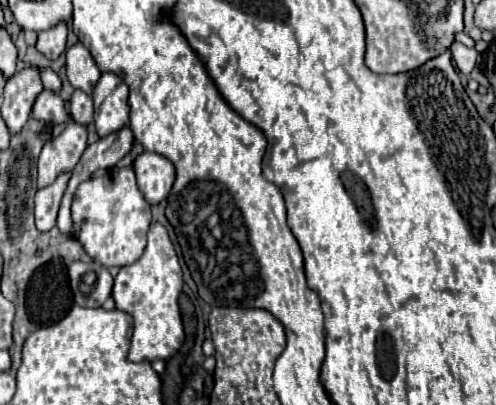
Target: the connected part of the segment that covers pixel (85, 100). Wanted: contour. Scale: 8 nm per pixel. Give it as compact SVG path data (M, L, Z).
M80 89L74 91L74 95L70 97L70 115L76 123L80 125L88 125L92 123L92 115L94 115L94 107L92 107L92 97Z

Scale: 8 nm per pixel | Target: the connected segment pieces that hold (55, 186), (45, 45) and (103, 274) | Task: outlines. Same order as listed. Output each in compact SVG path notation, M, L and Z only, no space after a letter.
M64 171L62 175L58 175L58 179L44 187L44 189L38 189L36 193L36 227L40 231L50 231L54 225L56 225L56 215L58 215L58 207L60 207L60 201L62 201L62 195L68 187L68 181L70 181L70 171Z
M60 21L54 27L40 31L36 49L40 53L44 53L48 59L58 59L58 55L64 53L64 49L66 49L66 23Z
M76 261L68 269L70 289L80 307L102 307L112 293L112 275L100 263Z

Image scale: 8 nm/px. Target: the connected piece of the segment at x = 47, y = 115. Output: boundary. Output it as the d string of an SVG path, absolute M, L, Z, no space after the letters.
M42 91L42 95L38 95L38 99L34 99L34 111L32 111L34 119L46 121L46 123L64 123L70 121L66 109L64 109L64 101L60 95L52 93L52 91Z

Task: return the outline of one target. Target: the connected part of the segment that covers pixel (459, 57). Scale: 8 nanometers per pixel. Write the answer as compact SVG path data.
M454 43L454 45L452 45L452 57L454 57L458 69L468 75L468 73L476 67L476 57L478 57L478 53L476 53L476 49L468 49L468 47L464 47L462 43Z

